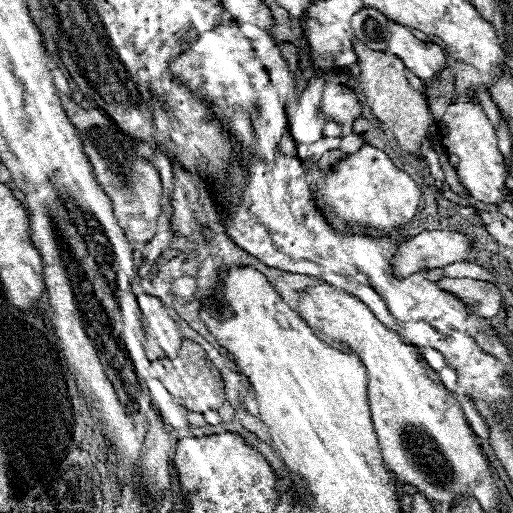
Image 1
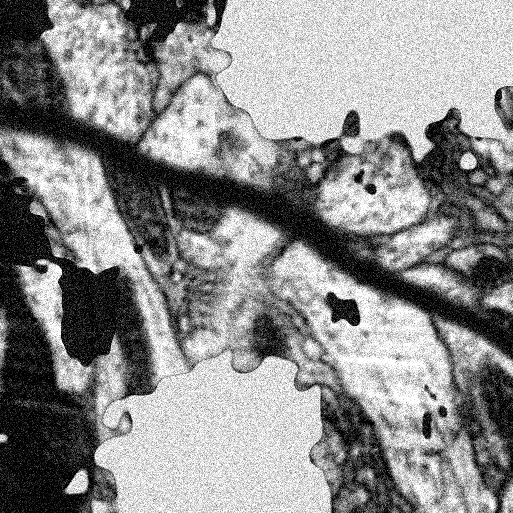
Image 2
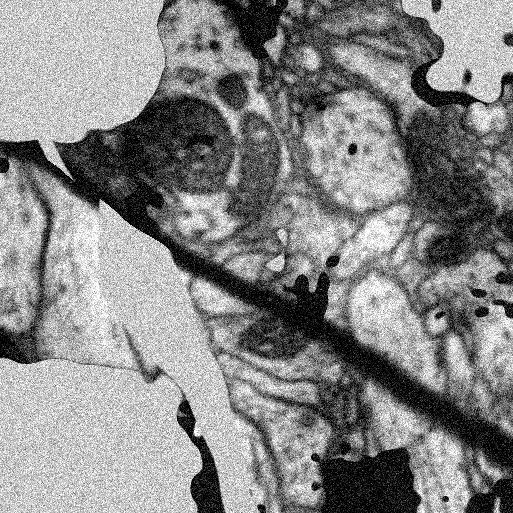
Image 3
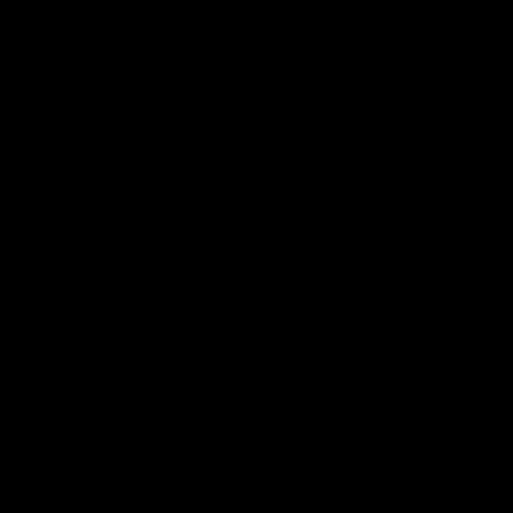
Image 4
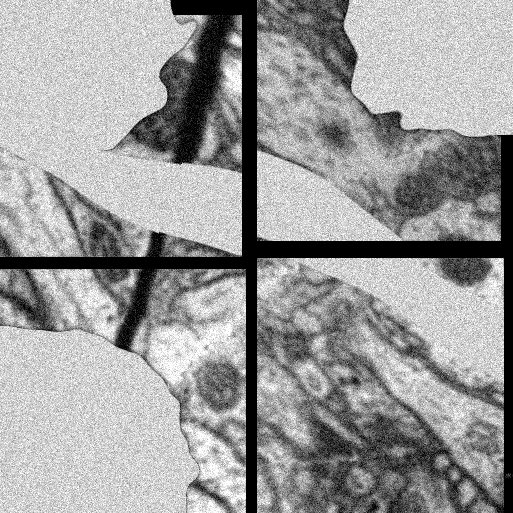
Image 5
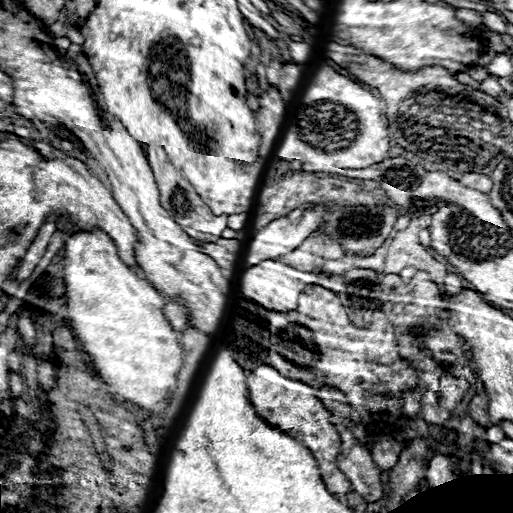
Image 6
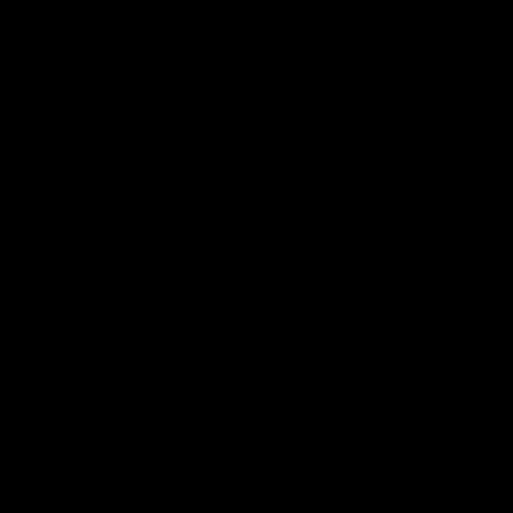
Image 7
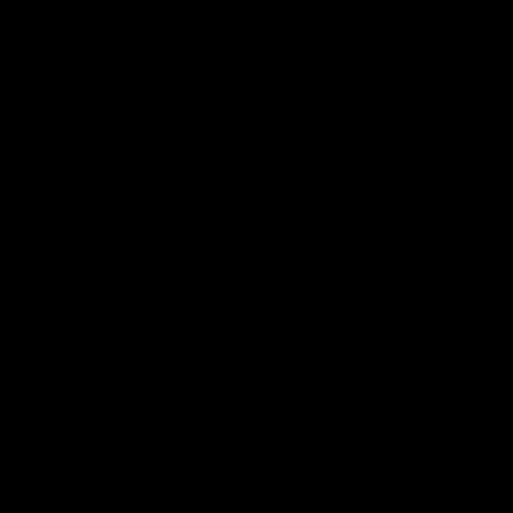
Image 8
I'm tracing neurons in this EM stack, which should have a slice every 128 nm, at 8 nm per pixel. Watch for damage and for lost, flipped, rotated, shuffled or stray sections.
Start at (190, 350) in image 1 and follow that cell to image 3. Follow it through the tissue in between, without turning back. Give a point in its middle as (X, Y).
(276, 338)

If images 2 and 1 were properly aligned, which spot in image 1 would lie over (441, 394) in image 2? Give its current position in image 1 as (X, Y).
(383, 465)

